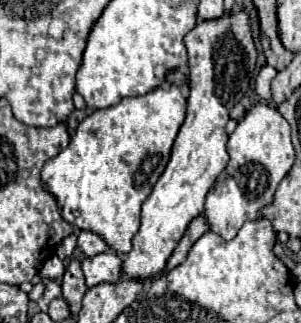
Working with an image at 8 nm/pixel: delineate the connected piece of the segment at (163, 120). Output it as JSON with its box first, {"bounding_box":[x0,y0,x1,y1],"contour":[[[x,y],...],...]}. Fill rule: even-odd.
{"bounding_box":[42,85,186,253],"contour":[[[160,85],[146,95],[126,97],[114,107],[98,109],[78,125],[70,145],[44,163],[42,185],[56,197],[62,213],[68,213],[70,209],[80,211],[80,219],[70,223],[78,229],[100,235],[112,249],[128,253],[132,249],[132,237],[140,229],[140,207],[170,161],[170,151],[184,117],[186,97],[176,85]]]}

